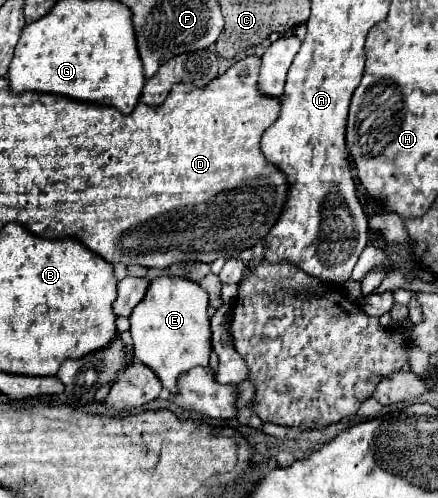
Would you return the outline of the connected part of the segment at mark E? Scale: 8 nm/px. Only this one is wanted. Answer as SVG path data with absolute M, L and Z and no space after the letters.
M156 277L150 281L148 291L144 299L132 309L130 315L130 333L134 339L134 355L140 363L148 365L156 375L160 377L162 385L174 393L176 391L176 379L180 373L192 369L192 367L206 367L208 355L210 355L210 319L208 319L208 293L194 281L182 279L182 277Z

